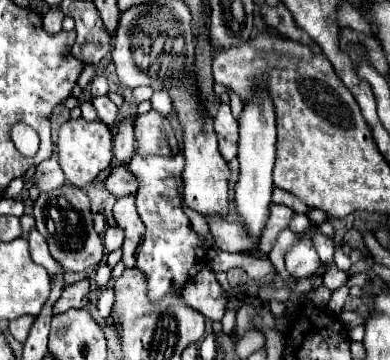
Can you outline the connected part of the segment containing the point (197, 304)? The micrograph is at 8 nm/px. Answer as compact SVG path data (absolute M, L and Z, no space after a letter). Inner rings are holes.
M202 269L198 273L198 279L188 281L180 293L180 301L212 321L220 321L226 309L226 293L216 281L212 269Z

